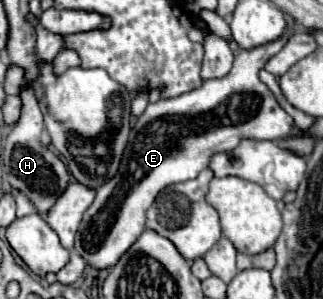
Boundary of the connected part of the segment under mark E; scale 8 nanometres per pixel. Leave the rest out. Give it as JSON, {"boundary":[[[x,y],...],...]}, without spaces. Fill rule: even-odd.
{"boundary":[[[286,30],[268,44],[240,50],[232,70],[224,78],[206,80],[200,88],[182,96],[160,98],[158,102],[148,104],[130,130],[130,140],[116,176],[96,190],[94,204],[84,212],[78,230],[80,246],[74,246],[74,250],[90,266],[96,270],[114,266],[144,232],[146,210],[158,192],[170,184],[196,178],[198,172],[208,166],[210,156],[236,148],[242,138],[278,140],[292,132],[294,118],[258,78],[258,70],[270,56],[284,48],[290,34],[292,30]]]}

